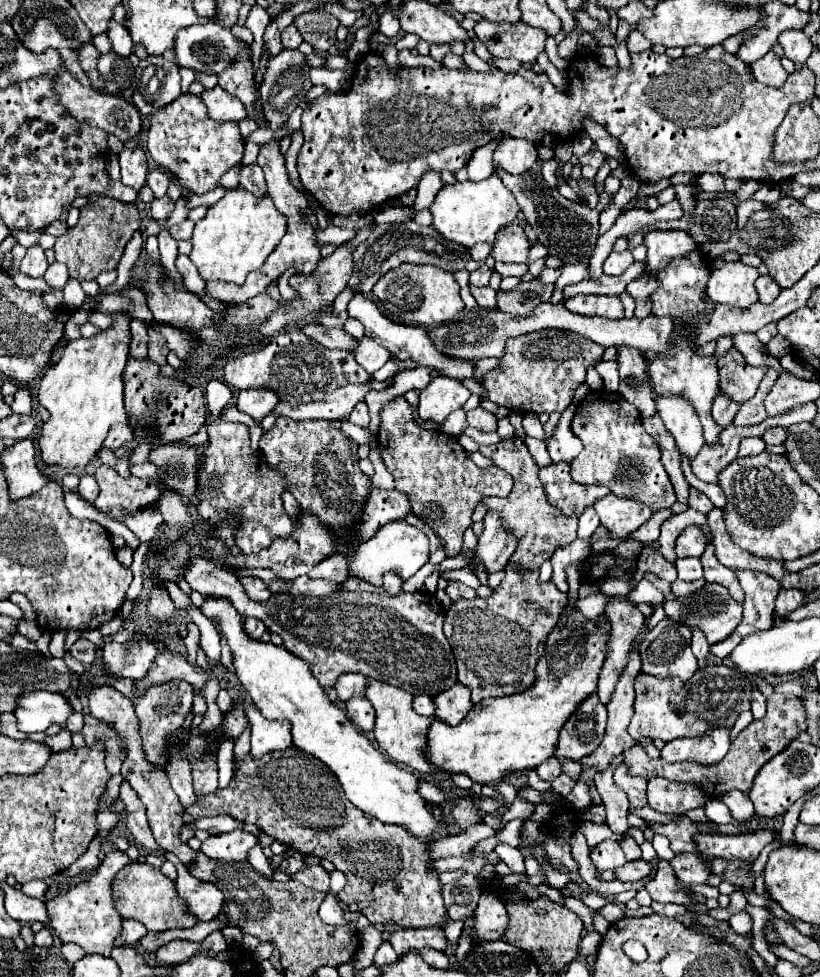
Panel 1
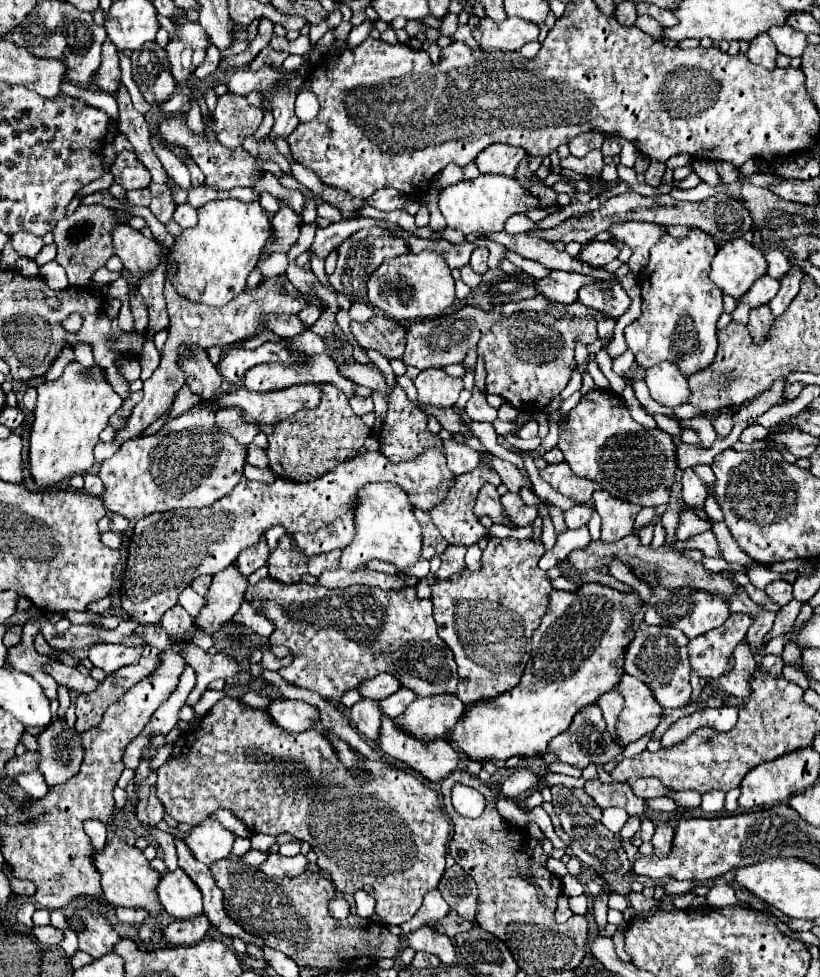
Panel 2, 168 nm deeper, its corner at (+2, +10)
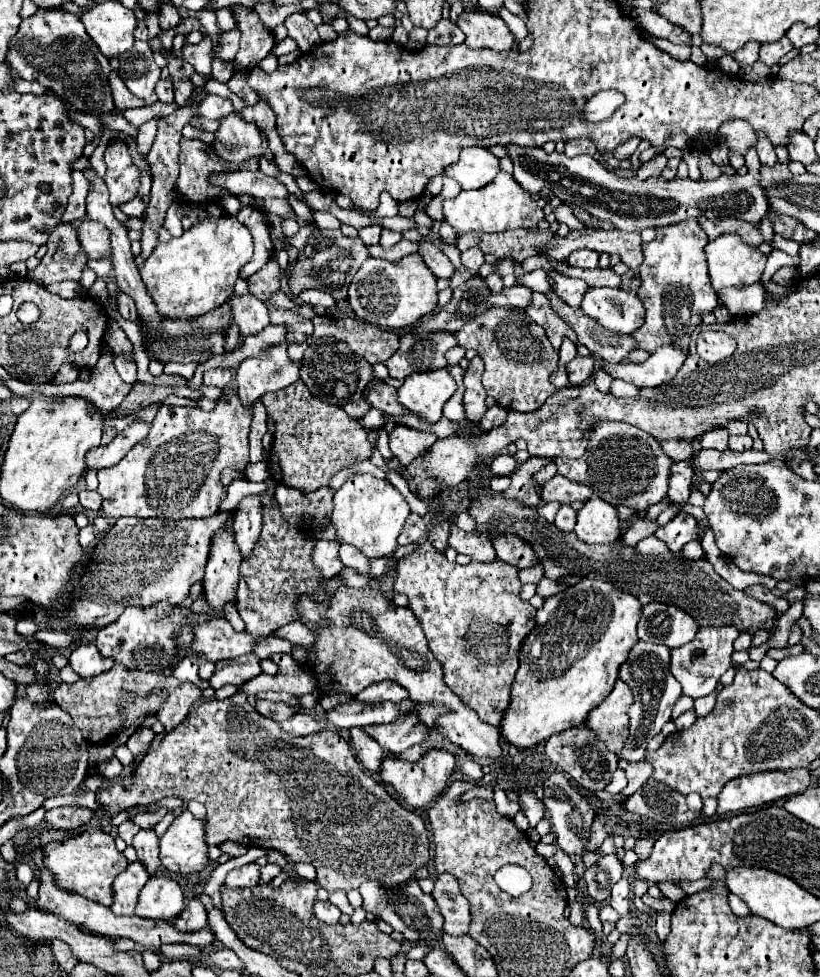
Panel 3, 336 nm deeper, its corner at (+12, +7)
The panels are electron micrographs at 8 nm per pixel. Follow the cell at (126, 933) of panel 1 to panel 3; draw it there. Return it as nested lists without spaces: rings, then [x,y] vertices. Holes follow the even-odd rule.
[[[141,861],[131,863],[131,865],[115,879],[111,911],[113,911],[115,915],[133,915],[139,889],[147,883],[147,879],[149,879],[149,873],[147,873],[147,869],[143,869],[143,863],[141,863]]]

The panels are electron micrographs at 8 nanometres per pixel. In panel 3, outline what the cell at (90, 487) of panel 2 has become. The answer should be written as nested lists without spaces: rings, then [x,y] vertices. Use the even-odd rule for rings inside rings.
[[[83,489],[79,491],[79,505],[83,509],[93,509],[97,511],[101,507],[101,495],[97,491],[89,491],[89,489]]]

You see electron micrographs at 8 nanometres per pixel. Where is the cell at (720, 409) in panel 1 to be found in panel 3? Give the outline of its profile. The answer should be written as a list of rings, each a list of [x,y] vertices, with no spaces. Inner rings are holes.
[[[719,427],[719,429],[711,429],[703,435],[701,439],[701,447],[703,449],[719,449],[719,451],[725,451],[727,449],[727,439],[729,439],[729,433],[725,427]]]

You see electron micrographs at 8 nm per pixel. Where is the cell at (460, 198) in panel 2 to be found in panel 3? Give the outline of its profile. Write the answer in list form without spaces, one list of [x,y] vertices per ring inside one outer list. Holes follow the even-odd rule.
[[[499,173],[491,183],[483,185],[475,191],[461,191],[455,199],[443,201],[443,219],[457,231],[485,231],[485,233],[499,233],[509,229],[531,229],[543,219],[543,211],[537,209],[535,201],[521,185],[507,173]]]

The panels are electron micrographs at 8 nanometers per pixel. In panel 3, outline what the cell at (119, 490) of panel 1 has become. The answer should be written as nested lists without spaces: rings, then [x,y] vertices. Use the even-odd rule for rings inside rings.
[[[233,389],[215,401],[213,411],[203,411],[201,407],[159,407],[149,435],[111,469],[97,471],[103,515],[109,519],[131,515],[173,521],[215,515],[227,497],[221,471],[243,471],[249,463],[247,433],[251,419],[253,405],[243,405]]]

